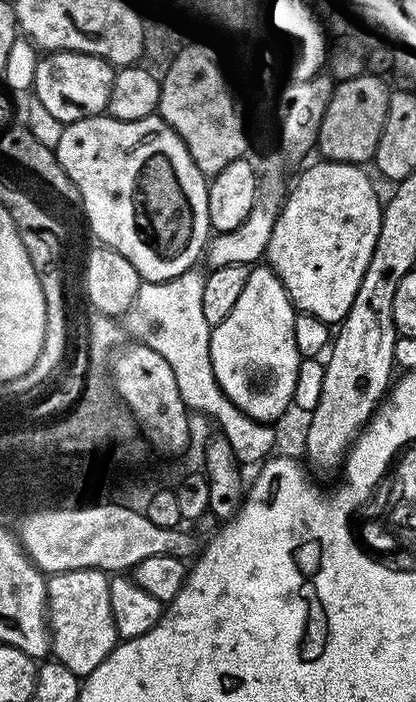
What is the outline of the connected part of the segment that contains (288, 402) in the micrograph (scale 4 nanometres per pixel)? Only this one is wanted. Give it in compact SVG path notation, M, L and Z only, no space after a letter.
M256 266L252 268L250 278L246 278L246 287L238 297L234 310L230 310L229 316L218 327L211 329L208 337L208 363L216 379L216 387L238 411L259 424L272 424L287 408L293 407L295 383L299 380L302 361L298 346L294 346L294 322L297 315L297 309L274 269Z

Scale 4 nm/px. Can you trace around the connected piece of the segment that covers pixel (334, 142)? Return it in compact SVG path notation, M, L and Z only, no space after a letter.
M367 74L354 78L354 82L336 84L332 89L332 97L326 106L326 114L322 118L320 133L316 139L318 152L325 161L333 164L367 165L376 155L378 138L382 134L382 126L386 122L388 97L390 88L378 76Z

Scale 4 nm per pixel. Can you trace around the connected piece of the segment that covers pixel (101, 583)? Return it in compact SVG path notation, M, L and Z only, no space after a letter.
M93 568L58 572L47 577L51 655L59 664L66 666L66 670L81 678L98 670L118 643L114 614L110 614L109 579L109 573Z

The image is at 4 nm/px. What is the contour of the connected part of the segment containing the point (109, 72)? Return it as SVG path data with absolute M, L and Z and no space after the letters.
M50 52L41 55L36 61L31 91L38 98L38 102L46 106L51 117L56 118L62 125L73 124L87 116L101 115L107 109L113 75L113 69L104 60L83 56L80 52Z

